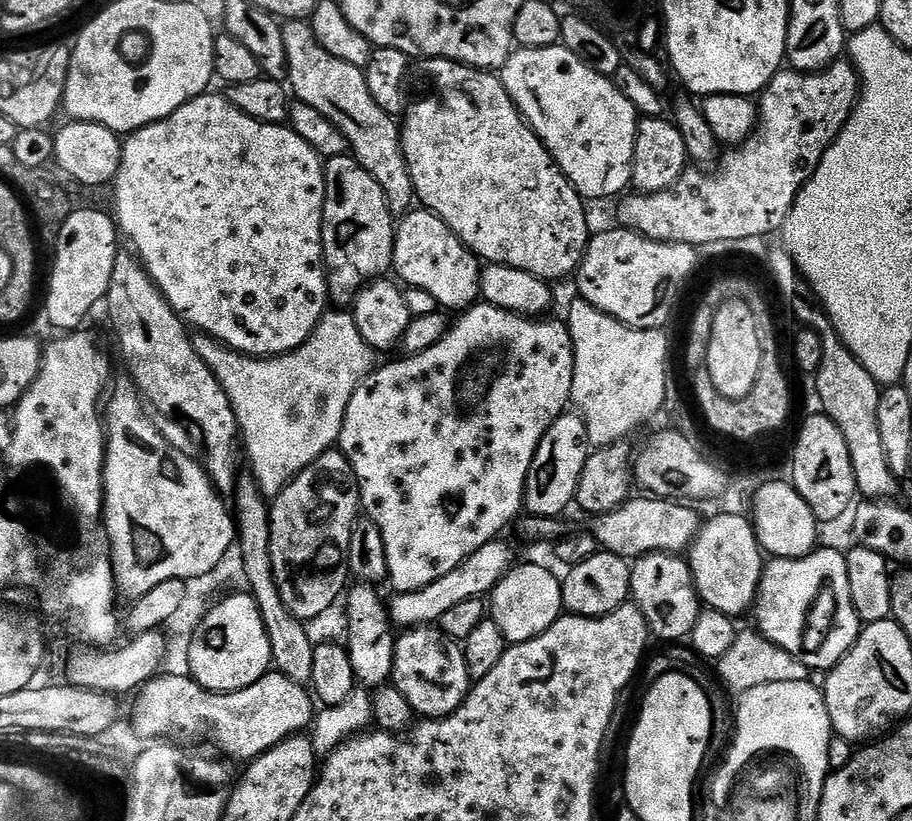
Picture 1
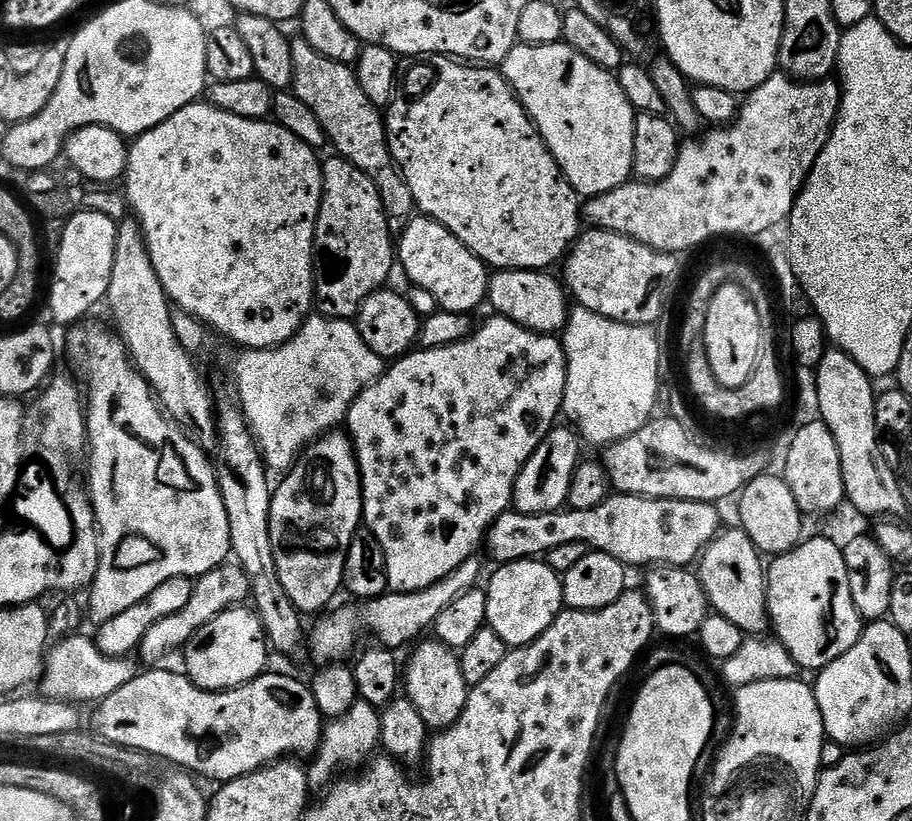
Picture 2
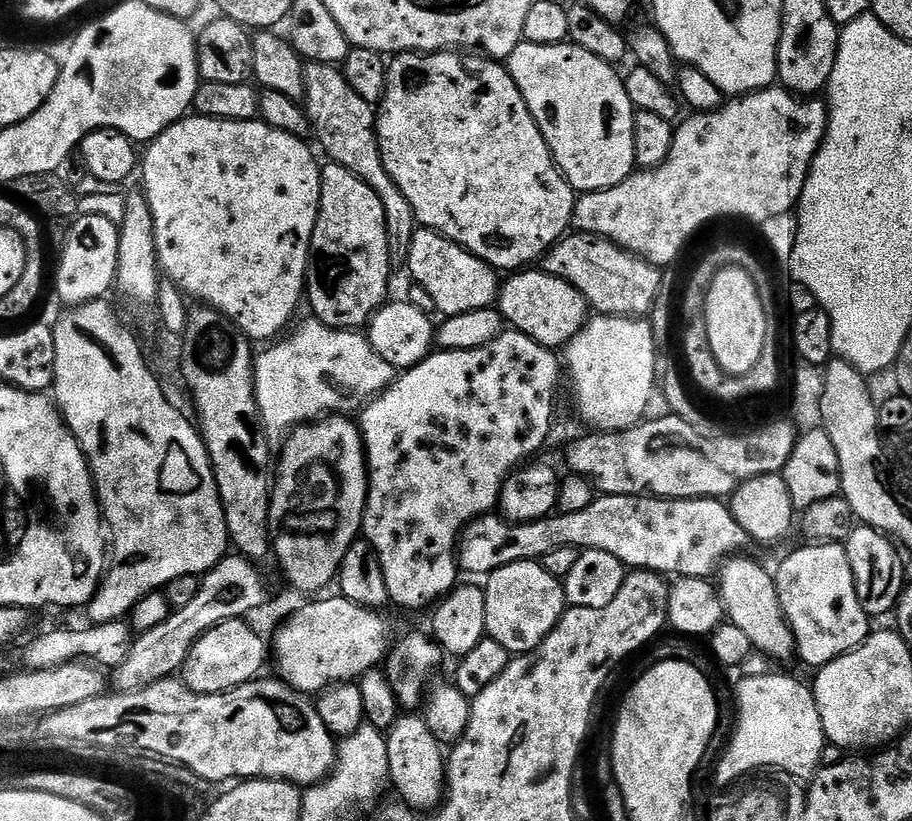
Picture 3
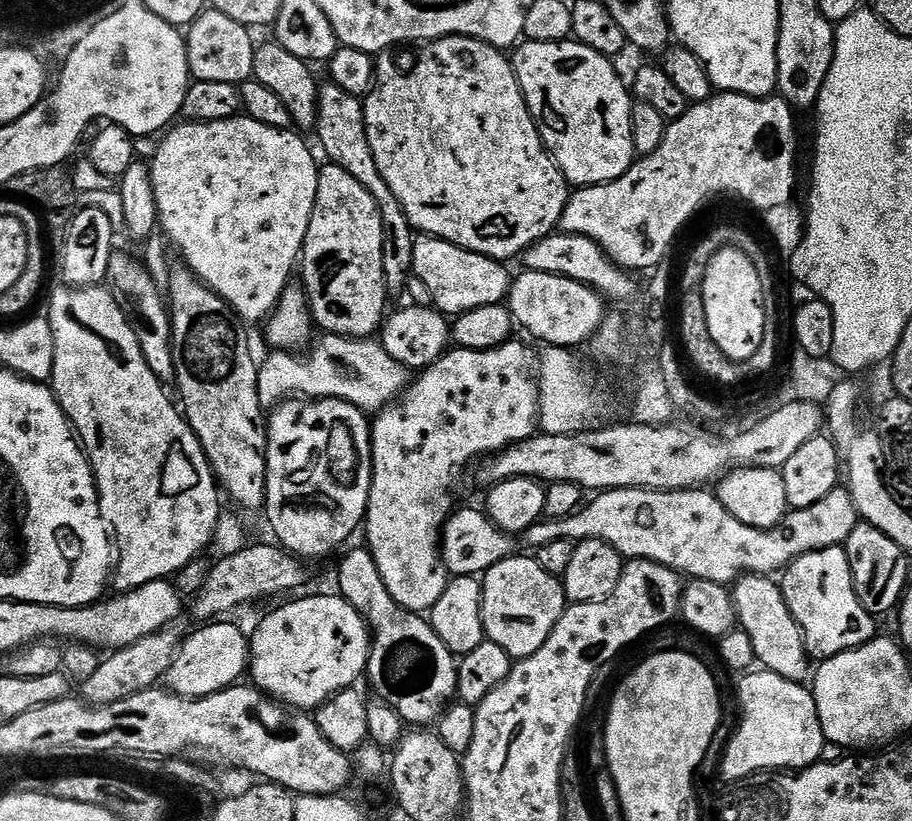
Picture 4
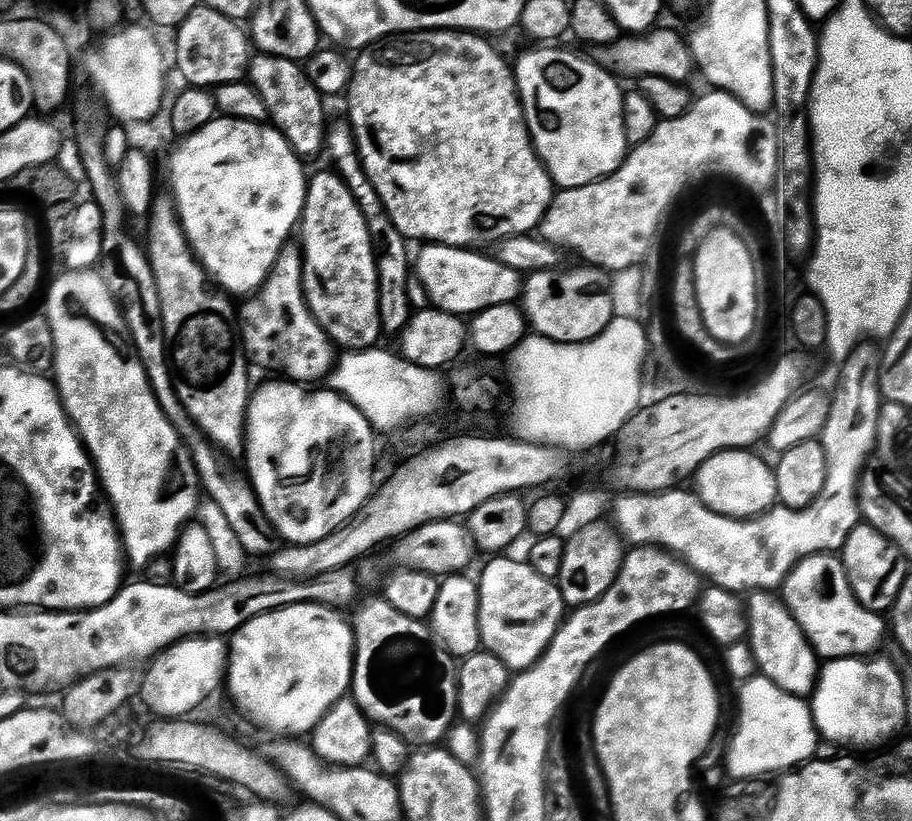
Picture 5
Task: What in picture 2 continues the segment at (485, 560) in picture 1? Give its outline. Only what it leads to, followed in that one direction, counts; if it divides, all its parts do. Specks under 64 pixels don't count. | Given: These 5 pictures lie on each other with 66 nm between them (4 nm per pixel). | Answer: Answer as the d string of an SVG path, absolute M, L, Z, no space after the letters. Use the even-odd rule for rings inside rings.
M473 558L462 562L462 566L458 566L450 574L446 574L446 578L442 578L426 590L389 591L376 599L369 599L366 604L368 612L359 612L356 608L340 608L337 612L329 611L323 617L325 620L312 632L312 656L317 660L317 665L328 666L333 662L347 661L345 659L351 654L352 647L355 646L356 639L359 638L363 628L369 628L376 635L375 643L388 650L397 650L396 648L410 643L411 640L419 641L424 636L423 632L427 628L429 631L435 625L438 614L442 614L442 610L446 610L446 606L450 606L454 598L473 591L477 587L476 579L480 576L478 560Z

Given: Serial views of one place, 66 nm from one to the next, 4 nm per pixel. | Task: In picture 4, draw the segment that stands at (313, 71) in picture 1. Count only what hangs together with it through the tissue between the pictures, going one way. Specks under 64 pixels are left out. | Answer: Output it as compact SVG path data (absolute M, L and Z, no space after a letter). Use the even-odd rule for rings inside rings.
M331 82L321 83L316 94L316 126L314 135L320 139L320 144L324 147L324 152L329 161L338 166L342 166L342 170L346 170L346 174L353 176L362 186L372 195L380 217L384 223L384 282L389 293L405 291L406 285L410 279L412 271L412 242L414 232L411 227L402 223L401 217L398 215L398 205L394 194L390 194L390 190L386 186L386 182L380 177L378 166L374 162L374 154L370 150L370 142L366 134L366 126L364 125L364 105L359 99L350 94L346 94L346 90L339 88L337 84Z

